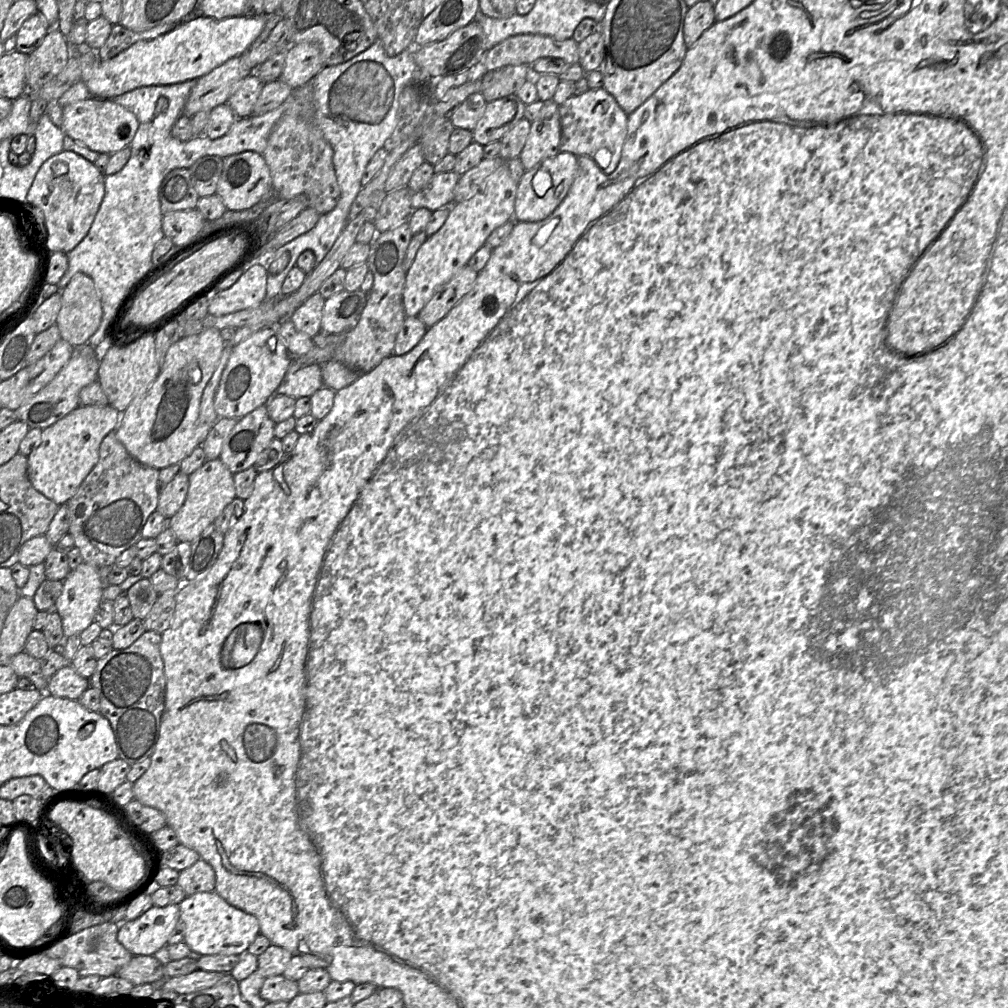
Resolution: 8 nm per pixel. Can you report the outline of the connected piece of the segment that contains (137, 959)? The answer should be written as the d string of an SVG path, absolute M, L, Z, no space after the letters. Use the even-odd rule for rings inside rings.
M133 955L132 959L118 969L116 975L133 985L159 984L163 978L163 964L153 955Z

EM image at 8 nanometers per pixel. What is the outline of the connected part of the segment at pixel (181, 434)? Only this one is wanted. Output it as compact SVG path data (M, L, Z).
M210 328L199 334L184 337L168 349L156 380L145 393L137 396L129 404L121 414L116 429L118 440L134 459L144 465L161 470L174 464L180 464L196 447L202 446L212 426L201 420L200 402L224 348L225 341L220 330Z

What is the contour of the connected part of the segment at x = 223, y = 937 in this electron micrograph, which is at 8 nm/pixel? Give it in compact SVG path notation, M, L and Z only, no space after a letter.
M215 891L187 895L179 904L184 923L184 942L191 951L201 955L239 955L245 953L260 934L258 919L225 901Z

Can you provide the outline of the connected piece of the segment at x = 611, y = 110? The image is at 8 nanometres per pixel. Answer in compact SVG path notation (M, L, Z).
M604 88L588 90L580 96L571 96L560 107L560 151L577 157L588 156L604 173L613 172L622 155L627 137L628 115L615 98Z

